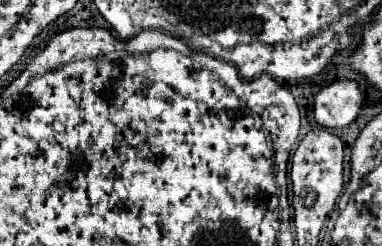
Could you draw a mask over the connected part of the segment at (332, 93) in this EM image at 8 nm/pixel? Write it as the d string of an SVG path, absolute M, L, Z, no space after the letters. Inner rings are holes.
M335 80L315 96L315 120L323 128L349 126L363 104L363 94L355 80Z

